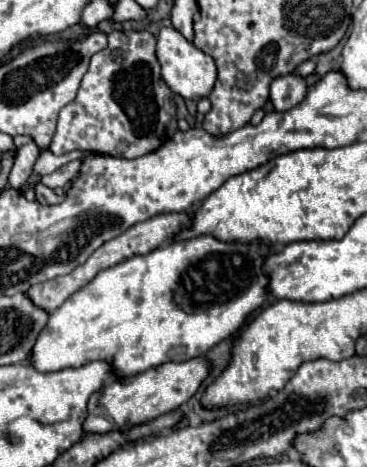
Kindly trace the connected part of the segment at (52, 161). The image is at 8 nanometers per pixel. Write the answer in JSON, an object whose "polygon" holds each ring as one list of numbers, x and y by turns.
{"polygon":[[44,150,38,160,36,161,33,173,36,175,43,176,45,174,49,174,59,169,59,167,77,159,84,159,89,156,94,156,95,153,92,151,82,151,82,150,74,150,70,153,56,156,51,153,49,150]]}

